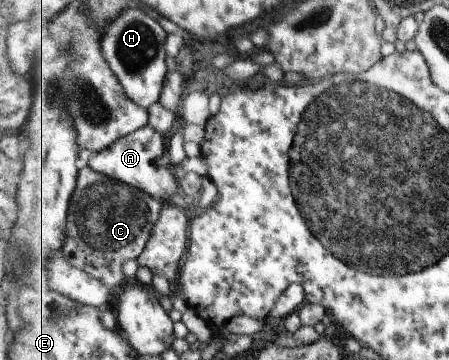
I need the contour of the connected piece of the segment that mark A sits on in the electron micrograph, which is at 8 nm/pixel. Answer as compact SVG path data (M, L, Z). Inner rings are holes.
M147 126L134 134L119 138L109 148L92 154L88 165L99 174L125 182L165 202L165 198L177 195L180 188L175 172L171 172L171 166L157 166L157 160L166 154L166 149L163 144L163 134Z

